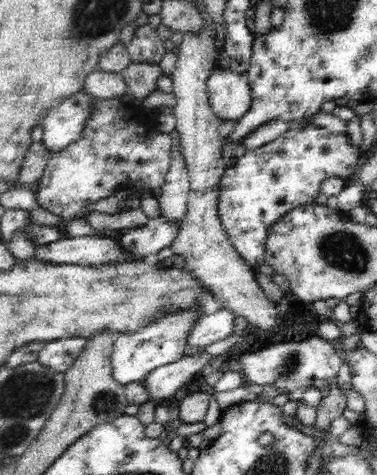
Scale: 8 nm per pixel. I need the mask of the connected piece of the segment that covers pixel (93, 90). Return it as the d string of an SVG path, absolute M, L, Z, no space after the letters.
M97 69L86 77L82 92L88 93L91 97L97 97L97 99L111 99L120 98L129 90L122 72L105 73Z

